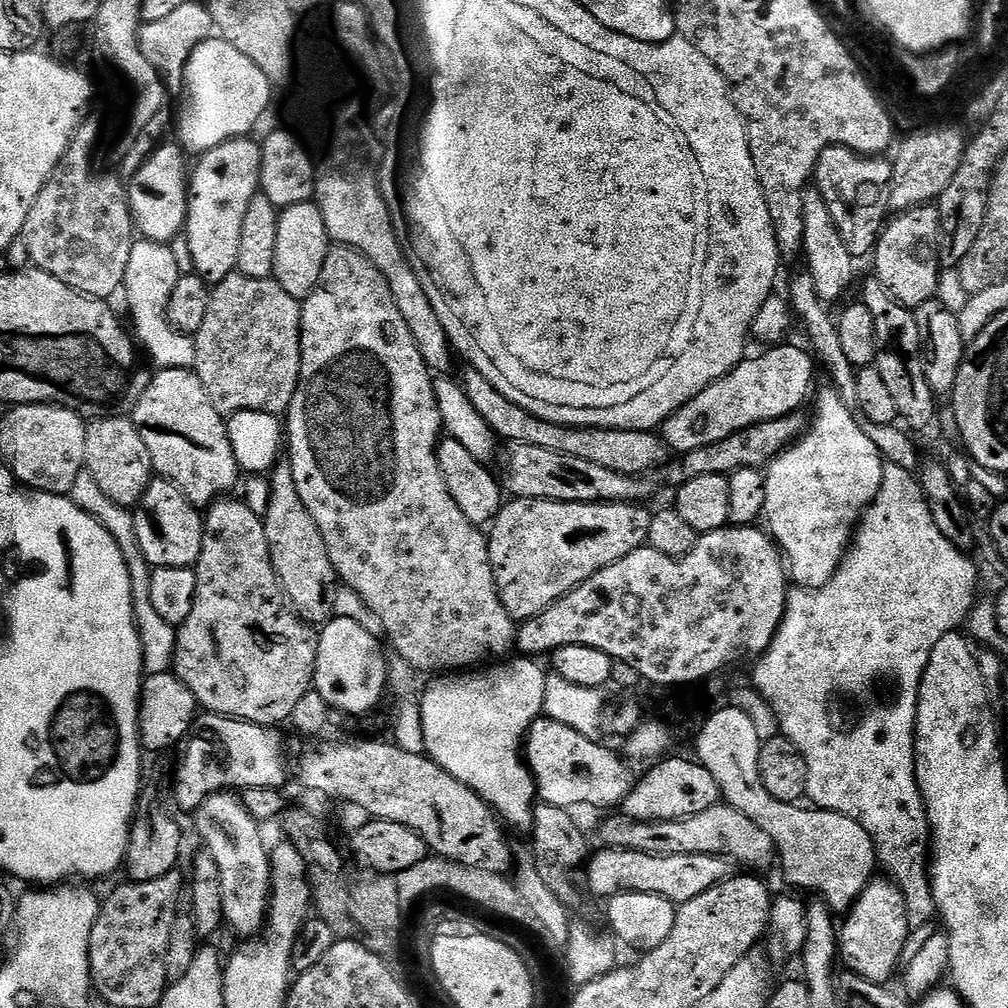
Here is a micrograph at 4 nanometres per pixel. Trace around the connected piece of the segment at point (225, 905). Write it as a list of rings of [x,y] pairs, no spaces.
[[[225,790],[215,792],[208,796],[206,802],[196,809],[194,813],[196,819],[196,832],[200,835],[203,851],[214,858],[215,865],[218,866],[218,878],[222,886],[222,914],[224,924],[232,927],[240,938],[252,938],[263,929],[266,923],[266,901],[270,896],[270,848],[264,845],[264,840],[260,837],[261,825],[246,810],[243,799],[235,791]]]

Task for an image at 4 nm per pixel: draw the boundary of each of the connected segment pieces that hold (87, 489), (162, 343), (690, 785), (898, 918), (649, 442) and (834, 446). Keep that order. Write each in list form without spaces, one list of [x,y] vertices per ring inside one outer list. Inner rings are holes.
[[[87,470],[80,472],[78,478],[74,478],[74,486],[72,487],[70,498],[78,507],[86,510],[86,514],[90,514],[95,518],[108,531],[110,538],[114,538],[114,542],[118,542],[120,549],[123,550],[124,561],[127,564],[131,578],[132,605],[134,606],[136,629],[139,630],[140,644],[143,646],[145,673],[153,676],[154,674],[169,671],[172,665],[173,650],[176,648],[175,627],[163,621],[155,612],[154,606],[151,605],[151,569],[145,556],[137,546],[133,513],[129,509],[120,508],[118,502],[113,502],[103,492],[102,486],[98,486],[98,482],[94,482],[94,478]]]
[[[137,239],[131,248],[127,263],[123,295],[134,320],[132,325],[137,341],[146,348],[157,369],[192,368],[196,362],[195,341],[186,334],[179,334],[168,322],[167,307],[170,294],[180,280],[182,269],[168,244],[153,240]],[[136,330],[136,332],[135,332]]]
[[[671,756],[655,761],[649,767],[652,769],[637,779],[622,802],[623,815],[632,820],[681,820],[702,814],[702,810],[710,810],[710,806],[721,803],[720,787],[718,782],[714,782],[714,774],[710,774],[710,770],[703,768],[695,759]]]
[[[887,878],[870,879],[843,920],[838,928],[838,956],[843,967],[863,980],[887,985],[901,965],[902,946],[906,946],[910,931],[900,887]]]
[[[468,368],[464,373],[459,373],[458,379],[466,398],[470,398],[470,406],[478,410],[492,433],[508,444],[558,450],[558,454],[570,454],[574,458],[583,458],[585,462],[594,462],[606,470],[618,470],[620,474],[631,476],[651,473],[648,472],[651,468],[658,467],[660,463],[663,465],[669,459],[668,443],[664,441],[663,435],[655,431],[639,432],[629,428],[568,428],[564,424],[546,422],[535,416],[519,399],[511,400],[503,387],[495,388],[476,368]]]
[[[825,387],[815,393],[816,413],[811,413],[804,435],[767,465],[764,478],[766,506],[763,519],[768,520],[767,531],[779,547],[791,579],[801,588],[820,588],[834,575],[860,517],[880,489],[886,463],[878,448],[859,429],[858,422],[850,410],[846,410],[834,387]]]

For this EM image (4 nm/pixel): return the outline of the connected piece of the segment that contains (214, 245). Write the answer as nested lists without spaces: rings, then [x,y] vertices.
[[[237,138],[235,140],[227,140],[218,146],[214,146],[209,152],[203,153],[199,157],[200,160],[196,164],[196,169],[191,169],[190,183],[188,186],[188,219],[186,221],[186,236],[188,232],[188,252],[192,255],[192,264],[195,271],[209,285],[215,286],[220,284],[236,272],[236,263],[238,262],[238,238],[242,238],[242,217],[246,214],[246,206],[250,206],[250,198],[254,198],[260,192],[260,144],[252,141],[252,138]]]

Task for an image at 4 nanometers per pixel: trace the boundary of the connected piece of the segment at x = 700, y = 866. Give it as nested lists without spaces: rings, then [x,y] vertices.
[[[601,847],[600,852],[593,851],[586,860],[586,872],[588,868],[588,888],[596,896],[604,896],[603,898],[611,898],[617,896],[620,892],[637,892],[638,894],[654,894],[655,896],[661,896],[666,898],[672,904],[677,906],[690,902],[690,898],[698,898],[698,894],[706,894],[706,890],[710,890],[710,886],[720,883],[721,880],[728,879],[730,875],[729,861],[727,859],[711,856],[710,854],[662,854],[661,856],[655,856],[654,854],[642,854],[638,850],[622,850],[621,848],[606,848]]]

